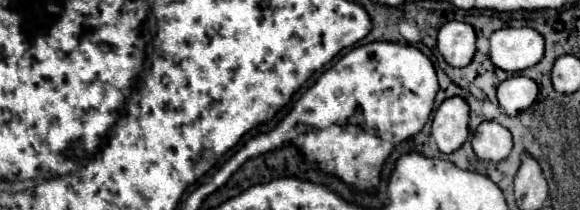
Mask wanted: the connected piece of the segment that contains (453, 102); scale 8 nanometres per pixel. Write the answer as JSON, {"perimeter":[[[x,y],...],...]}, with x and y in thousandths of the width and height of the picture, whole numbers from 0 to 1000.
{"perimeter":[[[779,457],[759,495],[745,571],[745,657],[752,667],[759,724],[776,733],[803,676],[807,571],[810,571],[810,505],[800,467]]]}

